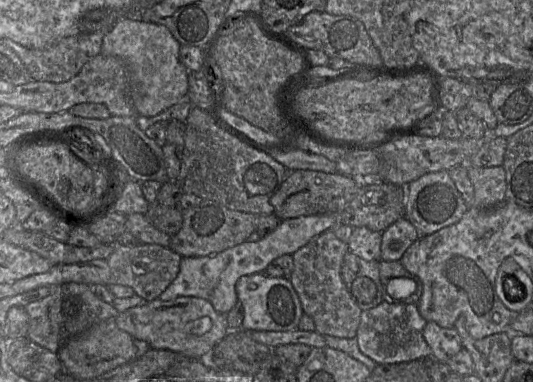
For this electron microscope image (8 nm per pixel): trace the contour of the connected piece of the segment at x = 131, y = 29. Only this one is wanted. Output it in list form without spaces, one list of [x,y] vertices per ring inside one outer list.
[[[125,17],[105,34],[101,53],[117,56],[126,63],[131,98],[138,115],[155,116],[187,97],[188,70],[179,60],[180,48],[181,44],[164,25]]]

